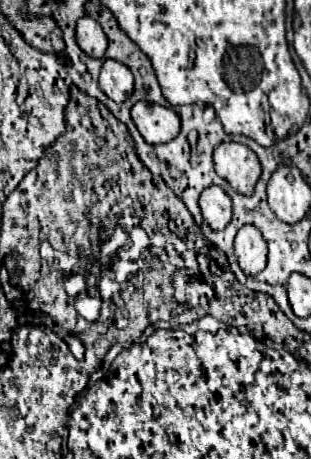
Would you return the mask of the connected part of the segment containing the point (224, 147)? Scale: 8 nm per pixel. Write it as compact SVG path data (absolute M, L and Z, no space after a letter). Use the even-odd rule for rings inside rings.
M221 142L213 152L213 162L217 174L225 178L237 192L253 192L261 176L261 164L249 146L239 142Z

